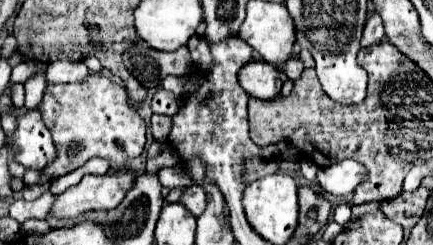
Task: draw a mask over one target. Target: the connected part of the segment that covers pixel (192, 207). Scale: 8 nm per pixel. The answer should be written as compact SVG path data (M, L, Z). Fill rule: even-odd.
M193 184L189 188L183 190L181 196L181 204L185 204L185 208L189 208L189 212L197 218L203 214L205 206L207 206L207 192L201 184Z

